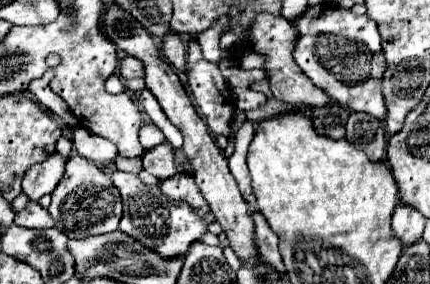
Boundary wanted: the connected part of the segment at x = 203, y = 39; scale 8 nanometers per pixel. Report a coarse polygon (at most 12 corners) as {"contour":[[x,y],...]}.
{"contour":[[226,20],[198,36],[202,54],[208,62],[222,56],[220,36],[226,30]]}

